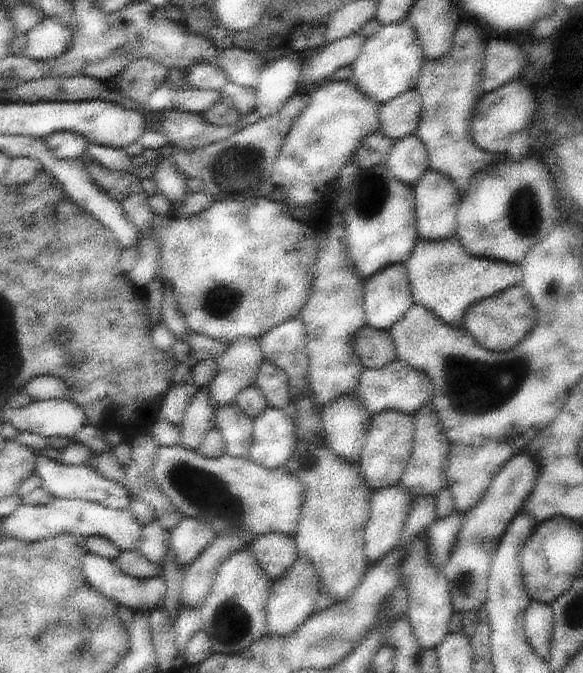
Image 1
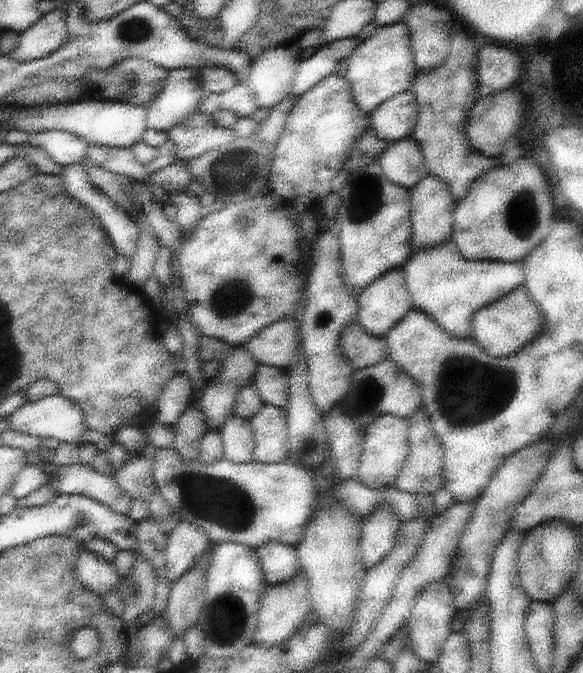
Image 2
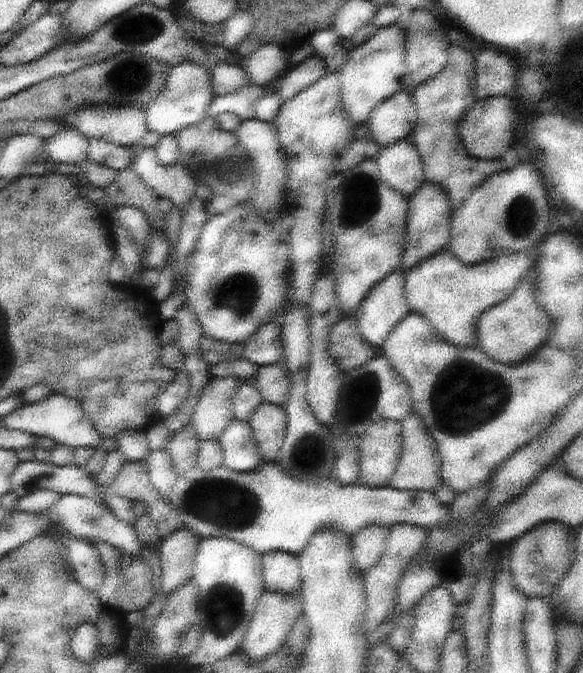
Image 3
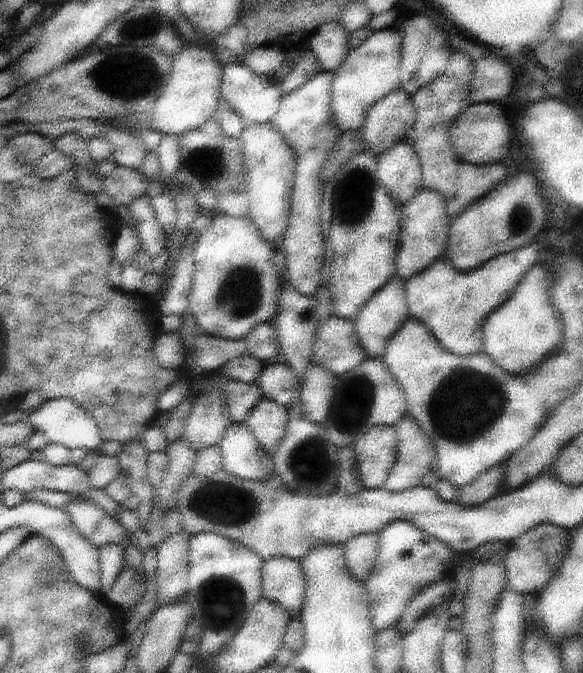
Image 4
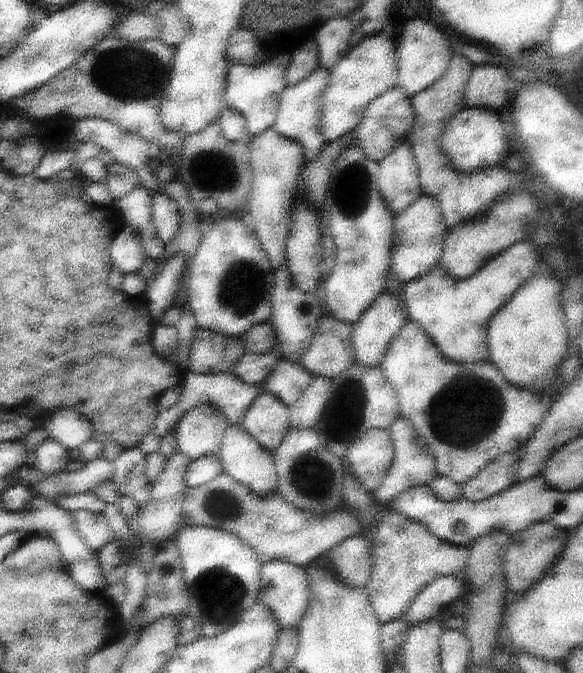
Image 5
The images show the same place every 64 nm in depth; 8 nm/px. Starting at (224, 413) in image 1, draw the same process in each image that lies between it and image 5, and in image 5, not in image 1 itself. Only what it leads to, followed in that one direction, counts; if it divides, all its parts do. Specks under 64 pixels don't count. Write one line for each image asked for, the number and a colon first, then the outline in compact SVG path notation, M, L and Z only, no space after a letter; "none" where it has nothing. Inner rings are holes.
2: M237 412L231 414L223 428L223 442L225 442L225 460L231 460L235 464L251 464L255 460L255 428L251 420L239 416Z
3: M233 420L233 424L221 436L221 444L225 452L225 466L235 472L253 472L265 464L259 454L253 428L247 422Z
4: M233 424L223 438L223 472L241 480L265 482L275 476L275 458L263 450L247 424Z
5: M229 426L223 434L223 448L219 450L219 456L223 458L223 470L233 480L241 482L249 490L257 492L259 496L273 496L279 494L279 474L275 466L273 452L265 450L247 430L245 426Z

